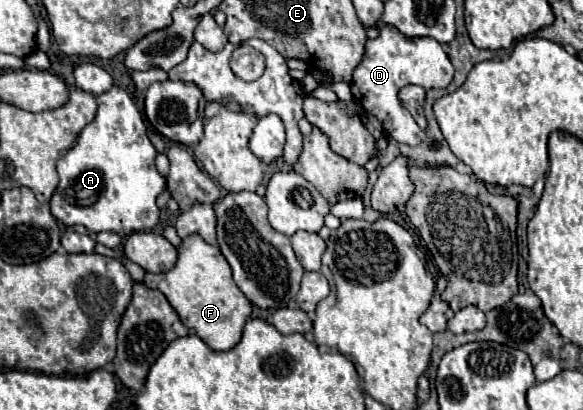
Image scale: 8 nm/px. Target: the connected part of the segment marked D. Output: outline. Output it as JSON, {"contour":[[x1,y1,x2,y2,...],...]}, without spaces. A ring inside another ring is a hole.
{"contour":[[382,26,374,40,366,42,366,54,352,74,352,96,358,108,382,122,384,132,396,142,416,146,424,140,424,130,418,128,416,120,406,112,398,100,398,90,408,84,418,84,422,88,446,88,452,82,454,66,448,60,442,44,434,38,408,38,394,26],[420,130,420,140,418,140]]}

